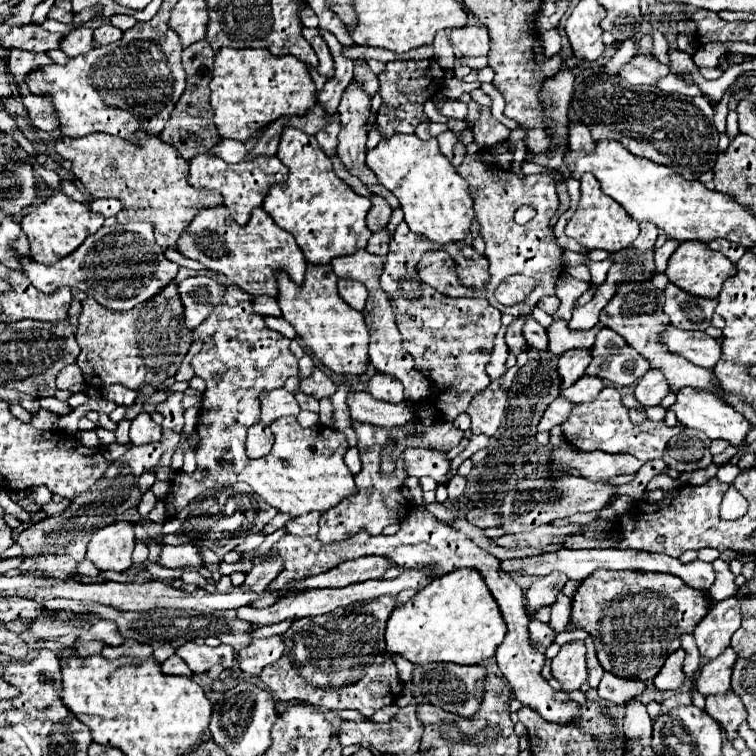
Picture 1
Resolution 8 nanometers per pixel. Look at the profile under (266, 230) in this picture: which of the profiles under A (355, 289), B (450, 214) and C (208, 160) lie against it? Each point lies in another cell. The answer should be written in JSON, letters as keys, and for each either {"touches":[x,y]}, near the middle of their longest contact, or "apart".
{"A":"apart","B":"apart","C":{"touches":[235,220]}}

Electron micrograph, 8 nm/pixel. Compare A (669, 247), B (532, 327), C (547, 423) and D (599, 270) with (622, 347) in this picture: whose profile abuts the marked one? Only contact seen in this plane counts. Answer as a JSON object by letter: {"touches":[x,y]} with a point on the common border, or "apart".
{"A":"apart","B":"apart","C":"apart","D":"apart"}

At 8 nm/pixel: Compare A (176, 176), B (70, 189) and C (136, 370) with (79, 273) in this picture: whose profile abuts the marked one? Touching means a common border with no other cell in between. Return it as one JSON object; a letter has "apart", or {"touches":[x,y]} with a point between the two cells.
{"A":{"touches":[147,222]},"B":"apart","C":{"touches":[130,308]}}

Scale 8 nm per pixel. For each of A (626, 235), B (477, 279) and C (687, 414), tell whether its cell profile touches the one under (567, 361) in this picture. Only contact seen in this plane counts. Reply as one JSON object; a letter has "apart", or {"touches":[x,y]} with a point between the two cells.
{"A":"apart","B":"apart","C":"apart"}

